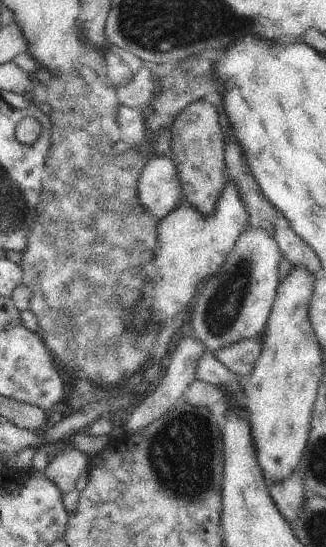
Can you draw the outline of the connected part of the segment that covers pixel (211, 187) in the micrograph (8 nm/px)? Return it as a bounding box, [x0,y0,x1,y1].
[170,101,225,215]

